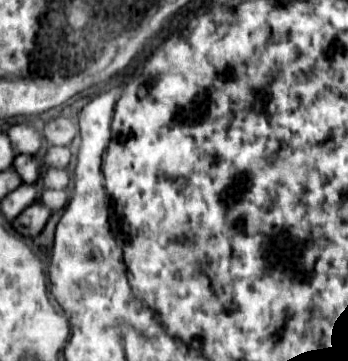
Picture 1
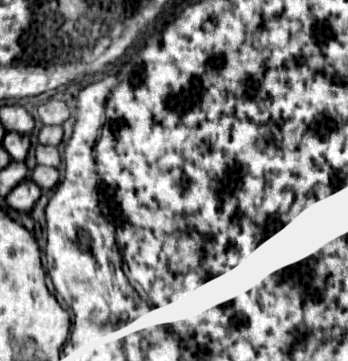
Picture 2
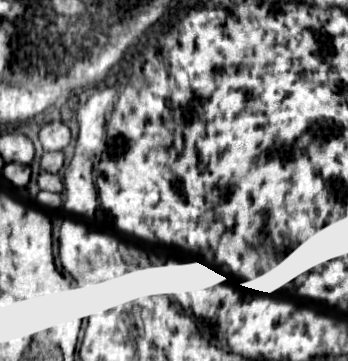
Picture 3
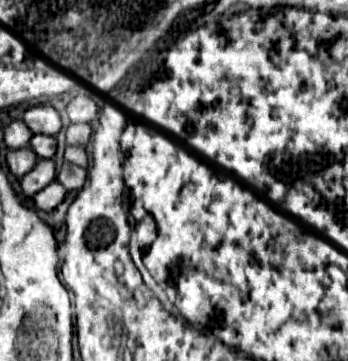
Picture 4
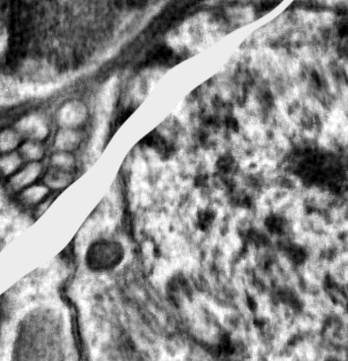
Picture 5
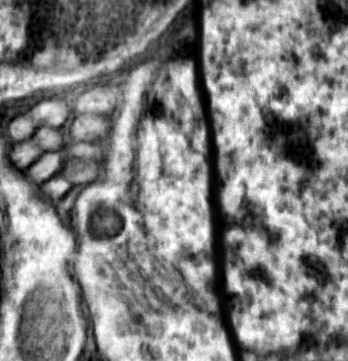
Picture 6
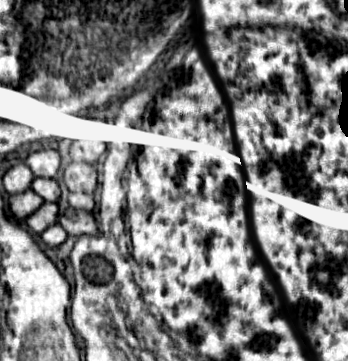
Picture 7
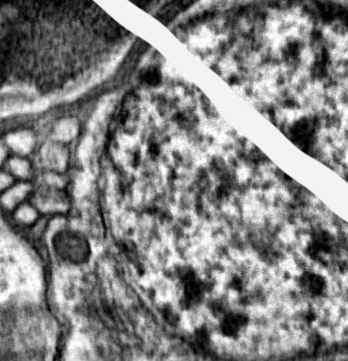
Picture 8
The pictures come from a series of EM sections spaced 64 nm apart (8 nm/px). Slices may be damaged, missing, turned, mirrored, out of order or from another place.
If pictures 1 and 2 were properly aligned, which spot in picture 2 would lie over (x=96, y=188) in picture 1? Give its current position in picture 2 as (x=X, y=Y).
(x=86, y=172)

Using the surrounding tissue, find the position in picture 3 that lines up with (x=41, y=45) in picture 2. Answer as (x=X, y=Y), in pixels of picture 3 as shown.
(x=33, y=47)

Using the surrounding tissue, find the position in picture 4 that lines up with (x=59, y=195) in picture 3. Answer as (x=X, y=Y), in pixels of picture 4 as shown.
(x=81, y=172)

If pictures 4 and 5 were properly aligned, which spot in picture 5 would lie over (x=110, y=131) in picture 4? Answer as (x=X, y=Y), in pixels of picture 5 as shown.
(x=94, y=139)

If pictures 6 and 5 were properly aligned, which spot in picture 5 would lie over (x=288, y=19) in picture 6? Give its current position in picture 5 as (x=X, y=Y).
(x=307, y=35)

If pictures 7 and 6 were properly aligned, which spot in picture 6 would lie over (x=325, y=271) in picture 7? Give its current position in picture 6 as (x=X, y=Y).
(x=333, y=226)

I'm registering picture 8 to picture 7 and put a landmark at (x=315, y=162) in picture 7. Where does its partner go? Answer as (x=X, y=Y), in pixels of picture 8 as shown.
(x=326, y=133)

